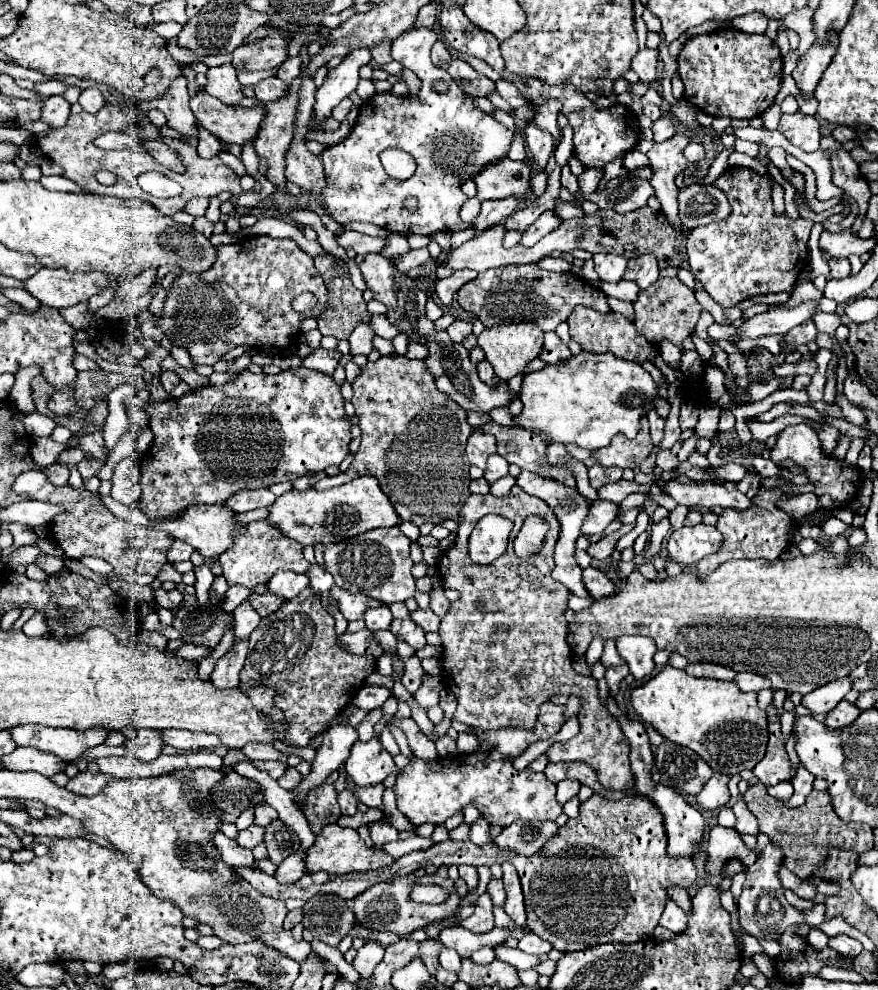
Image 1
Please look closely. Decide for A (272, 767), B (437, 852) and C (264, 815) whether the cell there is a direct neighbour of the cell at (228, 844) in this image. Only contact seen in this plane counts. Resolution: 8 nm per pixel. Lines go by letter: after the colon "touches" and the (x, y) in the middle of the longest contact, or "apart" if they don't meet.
A: apart
B: touches (243, 865)
C: apart

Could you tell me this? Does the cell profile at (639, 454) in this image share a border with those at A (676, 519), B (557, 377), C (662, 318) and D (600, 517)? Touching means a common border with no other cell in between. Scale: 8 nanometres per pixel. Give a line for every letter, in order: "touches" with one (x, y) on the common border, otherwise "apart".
A: apart
B: touches (624, 434)
C: apart
D: apart

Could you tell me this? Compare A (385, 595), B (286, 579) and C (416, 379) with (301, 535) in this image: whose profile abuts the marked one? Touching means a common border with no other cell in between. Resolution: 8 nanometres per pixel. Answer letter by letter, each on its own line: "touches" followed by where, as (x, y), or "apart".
A: touches (360, 533)
B: apart
C: touches (378, 484)

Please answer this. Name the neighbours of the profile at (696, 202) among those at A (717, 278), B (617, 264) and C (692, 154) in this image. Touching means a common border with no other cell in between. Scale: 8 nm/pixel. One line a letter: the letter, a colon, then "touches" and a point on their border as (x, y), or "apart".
A: touches (729, 208)
B: apart
C: apart

